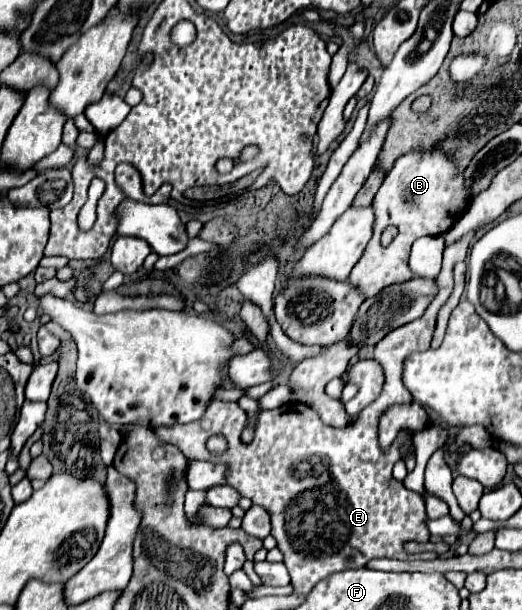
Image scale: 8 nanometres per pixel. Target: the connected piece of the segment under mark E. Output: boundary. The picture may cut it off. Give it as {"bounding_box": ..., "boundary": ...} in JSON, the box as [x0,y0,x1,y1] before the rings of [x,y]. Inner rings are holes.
{"bounding_box":[155,230,477,594],"boundary":[[[477,230],[467,234],[465,238],[459,238],[451,246],[445,248],[443,254],[443,268],[437,276],[439,292],[435,300],[429,304],[425,314],[409,322],[405,326],[395,328],[387,336],[383,336],[373,352],[373,360],[377,360],[385,374],[385,386],[381,396],[371,402],[365,410],[361,410],[357,422],[351,422],[345,428],[333,428],[321,422],[321,418],[305,404],[301,402],[287,402],[275,410],[263,410],[257,420],[255,438],[251,444],[241,442],[241,430],[247,424],[247,414],[239,408],[237,402],[223,402],[223,400],[211,400],[207,406],[203,418],[189,422],[189,424],[175,424],[171,428],[159,426],[155,428],[155,434],[169,444],[175,444],[187,458],[191,460],[207,460],[207,462],[225,462],[229,464],[227,482],[241,492],[241,496],[249,498],[253,504],[263,506],[271,516],[271,536],[277,540],[277,548],[285,556],[285,566],[291,574],[291,582],[295,586],[297,594],[309,594],[311,588],[327,578],[329,574],[347,570],[347,568],[363,568],[373,558],[395,558],[395,560],[433,560],[437,554],[425,552],[425,554],[407,554],[405,542],[429,542],[429,530],[425,526],[427,514],[425,514],[425,502],[423,496],[407,490],[403,482],[395,480],[391,476],[393,464],[399,460],[399,446],[405,438],[397,438],[387,452],[381,452],[377,442],[377,422],[379,416],[391,406],[391,404],[411,404],[411,394],[401,382],[403,372],[403,360],[413,352],[423,352],[429,348],[433,330],[437,324],[437,314],[441,306],[449,300],[449,294],[453,292],[453,264],[465,260],[467,250],[471,246],[471,240]],[[211,436],[223,436],[227,440],[227,450],[223,454],[211,454],[207,450],[207,440]]]}

